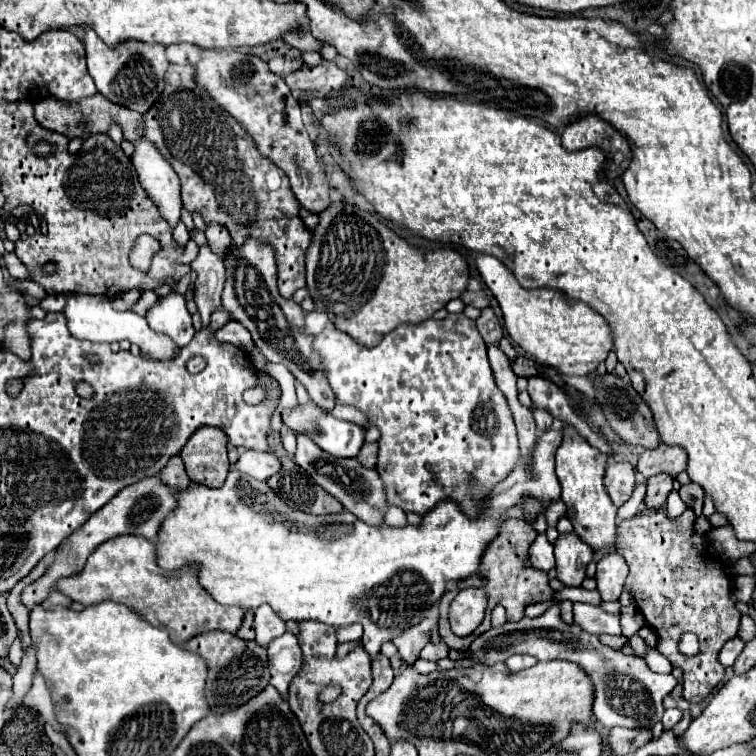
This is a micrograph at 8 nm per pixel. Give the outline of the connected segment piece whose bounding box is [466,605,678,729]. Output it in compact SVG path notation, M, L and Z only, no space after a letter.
M552 605L544 615L530 619L524 617L514 623L504 623L500 627L490 627L486 633L478 635L466 655L474 663L496 665L504 663L510 655L526 653L538 657L538 661L552 661L552 659L568 659L576 661L586 673L592 677L596 695L594 695L594 717L606 727L630 727L630 729L650 729L654 723L660 721L664 713L662 699L670 695L676 687L674 675L660 675L650 671L646 661L636 655L624 655L622 651L614 651L598 641L596 635L582 631L578 625L568 625L560 619L558 605Z

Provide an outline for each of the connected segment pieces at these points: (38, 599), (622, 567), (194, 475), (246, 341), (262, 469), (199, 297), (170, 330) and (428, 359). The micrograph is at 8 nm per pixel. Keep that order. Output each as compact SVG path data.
M158 475L146 477L146 479L138 481L136 485L128 485L128 489L122 489L120 493L116 493L116 497L112 497L112 501L108 501L108 505L100 507L76 533L72 533L72 537L68 537L68 541L58 549L56 559L50 565L50 569L38 581L34 581L32 585L28 585L22 591L22 603L28 609L42 603L48 597L56 579L78 573L84 567L84 561L88 559L88 555L96 549L96 545L100 545L100 543L104 543L116 535L124 535L124 533L142 535L148 541L156 543L162 521L176 509L176 505L178 505L178 501L176 501L172 489L168 489L168 485L162 485Z
M608 553L598 561L598 591L604 601L618 601L622 589L624 589L624 579L628 575L628 565L620 553Z
M204 425L192 433L180 453L188 477L206 487L220 487L228 473L226 445L228 439L224 437L222 429Z
M230 321L222 329L218 329L216 339L224 341L224 343L232 343L240 349L246 349L246 353L250 353L254 349L254 341L252 341L248 329L244 329L244 325L240 325L238 321Z
M244 451L236 461L236 469L258 481L266 481L282 469L282 463L274 453L268 451Z
M200 245L198 257L192 261L190 267L196 273L194 301L202 317L202 327L208 327L210 313L220 307L220 295L224 287L224 265L222 259L212 253L212 249L208 249L208 245Z
M175 287L172 293L160 297L158 305L154 305L146 313L146 321L152 331L172 337L172 341L176 341L178 347L188 345L196 333L192 327L192 316L187 310L184 295Z
M450 313L442 321L426 319L418 325L400 325L372 349L358 345L332 323L328 325L314 337L314 353L322 361L336 403L354 405L368 417L368 427L380 429L376 469L384 481L388 503L424 515L438 501L450 497L464 507L468 517L476 517L476 509L482 507L476 501L512 471L520 455L512 411L496 385L486 357L486 343L476 323L462 313Z

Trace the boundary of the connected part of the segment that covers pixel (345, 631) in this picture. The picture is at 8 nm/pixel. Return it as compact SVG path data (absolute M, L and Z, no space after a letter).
M358 623L338 629L338 641L354 641L354 643L358 643L360 639L362 639L362 627Z

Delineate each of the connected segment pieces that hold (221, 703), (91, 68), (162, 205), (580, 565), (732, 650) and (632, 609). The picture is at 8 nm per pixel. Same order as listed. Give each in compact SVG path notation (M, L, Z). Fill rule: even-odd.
M208 631L192 637L184 647L188 651L200 653L200 657L204 657L210 667L208 681L206 681L206 699L212 707L212 713L224 713L232 707L246 703L270 683L268 653L266 653L266 647L258 645L256 641L240 639L234 633Z
M84 27L84 49L88 61L88 73L94 79L98 93L102 93L112 103L130 107L138 113L150 109L150 105L160 97L164 89L164 73L168 69L168 59L164 55L164 45L142 43L142 41L122 41L120 45L108 47L92 27Z
M140 139L134 143L134 153L130 159L138 171L140 185L146 189L148 197L160 209L170 227L174 227L180 219L182 209L180 179L176 177L176 171L148 139Z
M562 533L554 543L558 579L570 587L580 587L586 577L586 565L594 559L594 551L576 533Z
M734 637L734 639L726 641L726 645L722 647L722 651L720 651L720 655L718 655L720 663L722 663L724 667L730 667L730 665L734 665L734 661L736 661L736 657L740 655L742 647L744 647L744 643L742 643L738 637Z
M635 604L622 606L622 609L620 609L619 612L619 617L620 625L622 625L622 635L624 635L624 637L632 637L634 633L640 631L640 627L646 625L644 616Z

